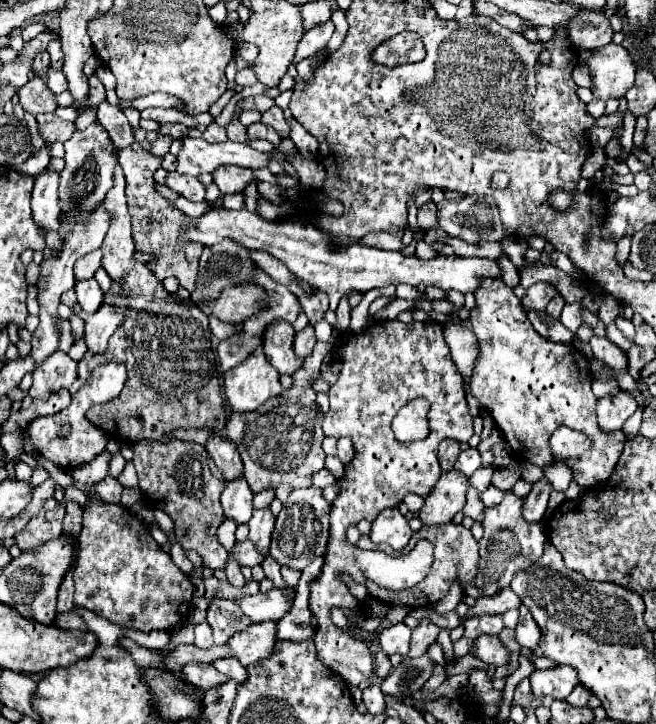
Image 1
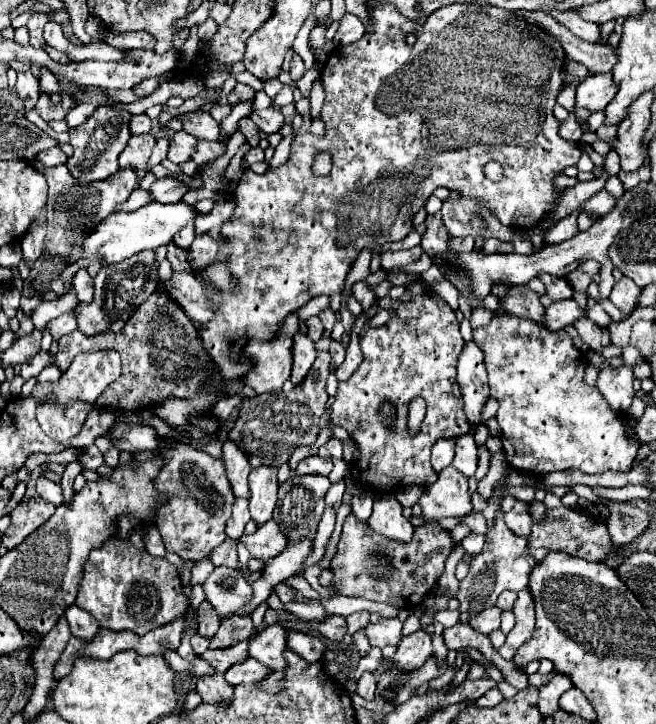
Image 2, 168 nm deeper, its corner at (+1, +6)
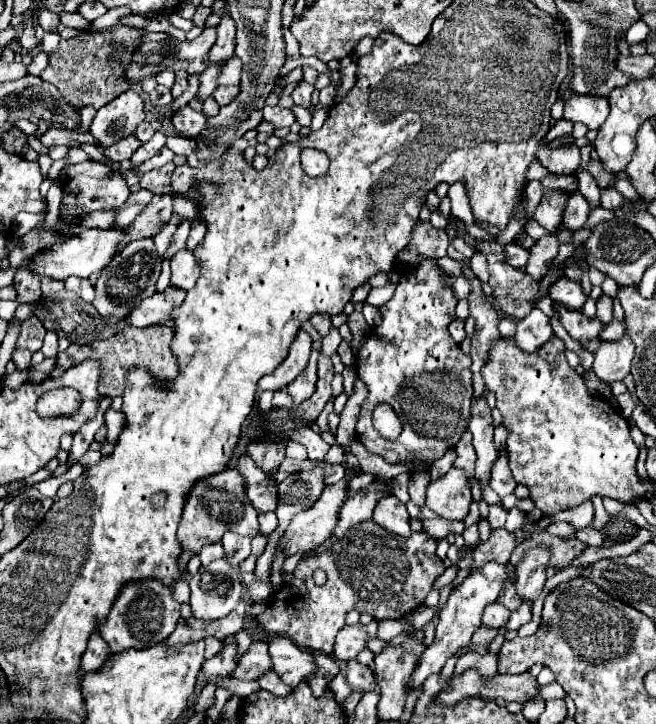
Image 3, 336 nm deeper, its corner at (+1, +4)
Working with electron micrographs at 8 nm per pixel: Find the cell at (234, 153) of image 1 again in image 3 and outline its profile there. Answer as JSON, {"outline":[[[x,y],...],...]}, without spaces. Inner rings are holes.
{"outline":[[[166,146],[154,156],[154,158],[150,158],[150,164],[152,164],[152,168],[160,168],[160,166],[164,166],[164,164],[168,164],[168,162],[172,162],[172,150],[168,150]]]}

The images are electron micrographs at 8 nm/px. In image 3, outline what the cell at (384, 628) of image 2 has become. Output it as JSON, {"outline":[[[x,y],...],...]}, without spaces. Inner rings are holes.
{"outline":[[[372,620],[368,626],[356,624],[356,626],[344,626],[334,642],[334,658],[340,662],[348,662],[356,658],[356,654],[366,646],[364,638],[376,638],[376,622]]]}

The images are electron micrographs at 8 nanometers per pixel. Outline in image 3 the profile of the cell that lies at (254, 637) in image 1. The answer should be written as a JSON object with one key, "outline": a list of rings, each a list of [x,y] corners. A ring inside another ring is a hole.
{"outline":[[[276,636],[270,640],[270,656],[274,672],[280,674],[284,684],[292,688],[300,682],[308,682],[312,674],[316,674],[316,662],[312,652],[298,648],[284,636]]]}

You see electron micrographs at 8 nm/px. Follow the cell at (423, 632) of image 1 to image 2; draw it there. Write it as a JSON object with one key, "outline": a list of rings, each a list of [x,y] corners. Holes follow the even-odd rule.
{"outline":[[[416,630],[400,640],[392,662],[402,670],[414,670],[422,666],[428,656],[432,656],[432,636],[424,630]]]}

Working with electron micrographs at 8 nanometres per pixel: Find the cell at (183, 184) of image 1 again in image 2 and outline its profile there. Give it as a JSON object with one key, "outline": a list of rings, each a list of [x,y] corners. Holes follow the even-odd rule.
{"outline":[[[162,176],[162,178],[158,178],[158,180],[152,184],[150,192],[152,192],[154,200],[158,200],[158,202],[162,202],[162,204],[180,202],[182,196],[186,194],[184,188],[180,188],[180,184],[182,184],[182,182],[180,182],[178,178],[174,178],[174,176]]]}

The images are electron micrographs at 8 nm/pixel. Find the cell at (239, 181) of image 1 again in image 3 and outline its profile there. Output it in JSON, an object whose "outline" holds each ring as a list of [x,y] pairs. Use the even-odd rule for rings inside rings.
{"outline":[[[170,136],[166,140],[166,146],[172,148],[174,154],[182,154],[182,156],[190,156],[196,150],[196,142],[192,138],[184,138],[184,136]]]}

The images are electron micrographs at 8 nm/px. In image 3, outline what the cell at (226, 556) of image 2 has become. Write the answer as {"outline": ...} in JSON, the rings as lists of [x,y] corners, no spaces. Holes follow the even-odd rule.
{"outline":[[[208,544],[208,546],[204,546],[204,548],[198,552],[198,556],[200,556],[202,564],[208,564],[208,562],[212,562],[212,560],[216,560],[216,558],[224,558],[222,544]]]}

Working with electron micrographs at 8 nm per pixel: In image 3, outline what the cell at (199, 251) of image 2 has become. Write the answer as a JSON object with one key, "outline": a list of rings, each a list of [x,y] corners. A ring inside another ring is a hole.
{"outline":[[[180,250],[172,260],[170,260],[170,286],[176,286],[180,290],[192,290],[196,284],[196,278],[200,274],[200,266],[196,264],[196,258],[190,250]]]}

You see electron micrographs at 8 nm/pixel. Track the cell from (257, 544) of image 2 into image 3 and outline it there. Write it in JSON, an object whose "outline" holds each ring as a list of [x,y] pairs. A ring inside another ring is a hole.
{"outline":[[[348,480],[328,484],[312,508],[302,510],[294,516],[292,524],[284,532],[278,550],[286,544],[288,556],[296,552],[308,552],[318,548],[326,538],[332,536],[332,530],[338,522],[340,508],[348,500]]]}

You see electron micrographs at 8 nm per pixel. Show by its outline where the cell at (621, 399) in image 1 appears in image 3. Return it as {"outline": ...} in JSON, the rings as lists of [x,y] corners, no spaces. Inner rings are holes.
{"outline":[[[624,334],[616,342],[602,342],[594,352],[594,372],[604,382],[612,384],[630,374],[630,362],[634,358],[634,344]]]}

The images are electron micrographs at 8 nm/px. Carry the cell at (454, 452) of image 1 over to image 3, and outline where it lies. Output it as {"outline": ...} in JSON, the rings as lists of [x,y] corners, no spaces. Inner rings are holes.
{"outline":[[[448,450],[440,460],[436,460],[432,466],[430,466],[430,476],[436,480],[436,478],[440,478],[440,476],[444,476],[450,468],[452,468],[452,464],[454,464],[454,460],[456,460],[456,452],[454,450]]]}

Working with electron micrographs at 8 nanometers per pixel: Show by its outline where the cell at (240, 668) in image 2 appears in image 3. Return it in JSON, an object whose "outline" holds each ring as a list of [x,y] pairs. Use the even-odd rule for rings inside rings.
{"outline":[[[274,670],[266,672],[264,676],[260,676],[258,682],[260,682],[260,688],[262,688],[262,690],[268,690],[268,692],[274,694],[274,696],[282,696],[282,698],[284,698],[284,696],[292,694],[292,688],[288,688]]]}

